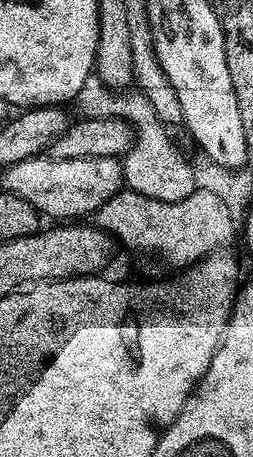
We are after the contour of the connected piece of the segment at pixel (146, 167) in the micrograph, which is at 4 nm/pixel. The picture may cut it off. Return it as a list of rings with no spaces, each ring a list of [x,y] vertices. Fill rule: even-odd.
[[[89,73],[75,101],[86,118],[124,119],[136,131],[135,142],[122,160],[122,180],[128,188],[163,202],[181,201],[196,189],[194,164],[178,151],[167,133],[168,128],[155,113],[146,95],[140,89],[132,91],[118,93],[104,84],[96,73]]]

